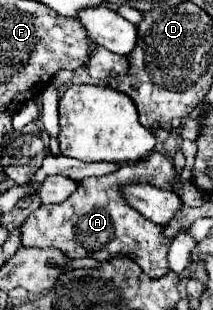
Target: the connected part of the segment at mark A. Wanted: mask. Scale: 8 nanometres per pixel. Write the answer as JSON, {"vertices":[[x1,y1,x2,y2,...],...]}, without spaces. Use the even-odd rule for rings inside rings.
{"vertices":[[153,153,149,159,139,163,127,163,105,177,83,179,77,191,67,201,57,205,41,205,39,209,29,213,29,217,21,223,19,229,21,247,55,247,69,259,93,257,97,261,107,261,119,255,127,255,137,261,137,265,149,277,163,277,165,273,169,273,169,263,165,261,171,237,163,237,163,227,153,225,153,221,141,217,141,213,127,205,127,201,121,197,119,183,151,181,159,189,171,189,169,181,173,179,175,171,177,169,163,153]]}

